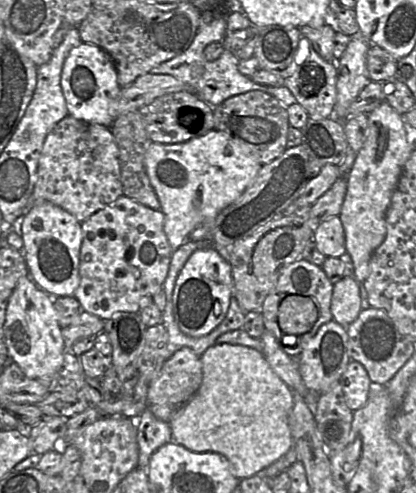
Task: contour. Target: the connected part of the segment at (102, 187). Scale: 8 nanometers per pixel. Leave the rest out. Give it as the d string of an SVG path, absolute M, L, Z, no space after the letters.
M71 115L61 119L47 134L38 162L37 181L28 208L38 202L50 202L72 214L80 223L123 195L119 149L111 128L78 120Z

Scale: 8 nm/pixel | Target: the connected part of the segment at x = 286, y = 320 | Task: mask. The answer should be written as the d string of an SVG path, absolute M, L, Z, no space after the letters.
M302 295L286 296L278 310L278 323L284 333L302 335L309 332L319 317L313 299Z

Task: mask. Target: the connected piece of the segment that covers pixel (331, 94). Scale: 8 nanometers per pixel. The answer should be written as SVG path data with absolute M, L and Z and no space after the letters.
M301 38L291 64L284 71L274 73L281 74L284 86L291 91L310 118L324 119L333 115L337 97L337 64L323 59L307 38Z

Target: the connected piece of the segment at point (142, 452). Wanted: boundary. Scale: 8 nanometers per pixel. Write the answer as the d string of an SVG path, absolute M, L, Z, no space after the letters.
M145 408L137 419L138 467L146 469L152 454L171 441L169 423L159 420Z

